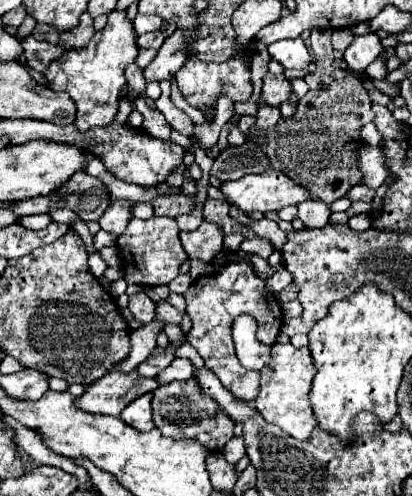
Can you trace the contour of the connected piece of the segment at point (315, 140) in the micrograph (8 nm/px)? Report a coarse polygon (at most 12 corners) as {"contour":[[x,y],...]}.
{"contour":[[311,31],[317,71],[297,111],[257,141],[329,205],[361,183],[371,99]]}

